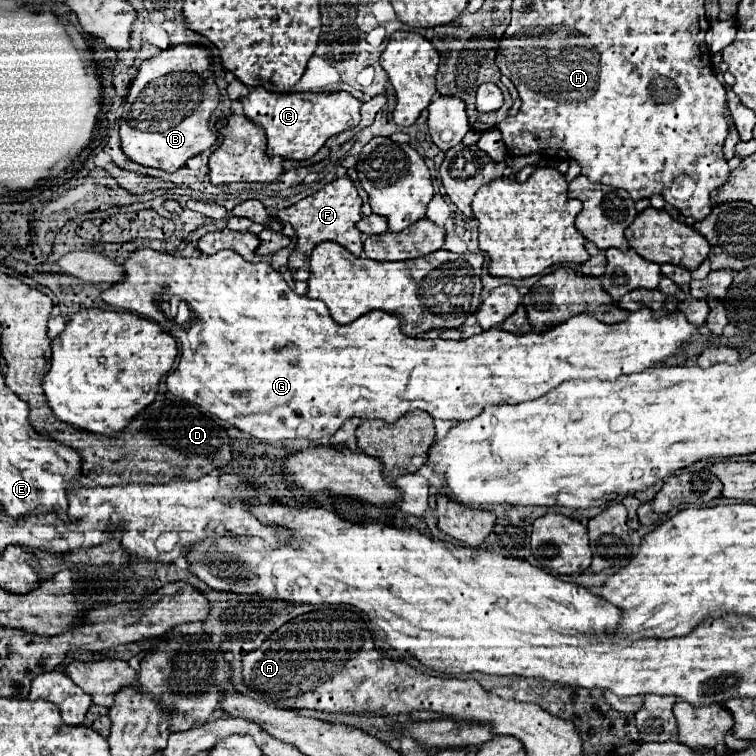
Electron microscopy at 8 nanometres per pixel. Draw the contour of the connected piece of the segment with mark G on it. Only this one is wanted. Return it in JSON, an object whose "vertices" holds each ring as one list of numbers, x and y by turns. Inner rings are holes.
{"vertices":[[138,248,134,252,128,254,128,258,124,260,124,280,118,284,112,284,108,290,104,290,100,296,102,300,116,308,116,310,130,310,136,312,144,318,154,320,162,330,166,330,170,336,176,338,176,342,180,344,180,358,178,358,178,366,176,370,172,370,172,374,168,374,166,378,166,388,184,402,202,407,204,412,212,412,218,418,226,420,228,424,236,426,240,432,250,434,254,438,260,438,268,444,274,444,278,440,284,438,308,438,308,440,320,440,320,438,330,438,342,424,344,420,358,416,358,418,382,418,386,422,396,422,400,416,404,416,406,412,412,410,424,410,428,412,432,418,442,418,442,420,468,420,474,418,482,412,482,408,486,408,488,404,518,404,518,402,526,402,526,400,536,400,544,394,548,394,550,390,554,390,556,386,560,386,566,380,616,380,622,374,634,374,634,372,644,372,652,366,662,364,666,358,676,356,680,352,684,352,692,342,704,338,704,334,700,332,700,328,696,324,690,324,686,320,686,316,682,312,670,312,666,316,656,316,654,310,650,308,640,308,636,312,632,312,628,316,626,322,616,322,616,324,604,324,600,320,596,320,592,314,576,314,572,318,568,318,566,322,548,326,546,330,530,330,526,334,514,334,514,332,506,332,506,330,498,330,498,328,490,328,486,332,480,332,476,336,470,338,462,338,462,340,424,340,424,338,410,338,400,330,400,320,398,316,392,316,390,312,382,312,382,310,372,310,364,316,360,316,358,320,340,326,332,320,332,316,328,314,328,308,324,306,324,302,320,300,312,300,306,296,298,296,282,278,280,272,276,272,268,262,246,262,238,252,230,252,230,250,220,250,214,256,206,256,200,254,198,258,184,258,184,256,172,256,166,252,158,252,152,248],[180,302,186,302,188,310,192,312,190,320,186,324,178,324,176,322,176,314,178,314,178,306]]}

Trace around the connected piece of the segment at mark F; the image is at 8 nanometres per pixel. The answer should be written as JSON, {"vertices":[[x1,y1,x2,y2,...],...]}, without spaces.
{"vertices":[[348,176,336,178,316,194,306,196,298,204,280,210,278,218,290,222,292,228,296,230,300,252,312,252,316,244,324,240,332,240,348,248,354,256,362,256,362,234,356,228,356,222,362,218,362,198,358,196,356,184]]}

